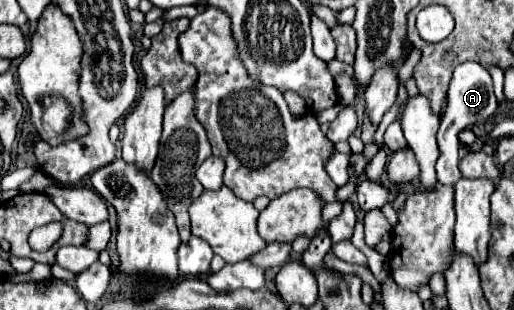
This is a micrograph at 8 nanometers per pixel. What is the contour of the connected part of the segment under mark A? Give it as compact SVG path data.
M465 61L455 67L453 79L449 85L449 103L447 109L441 117L441 129L437 133L437 143L439 143L439 159L437 159L437 181L445 185L455 185L457 179L461 177L461 171L457 171L457 161L459 161L459 133L467 127L473 127L477 123L485 123L497 113L497 99L493 95L493 81L491 75L485 67L481 67L475 61Z

